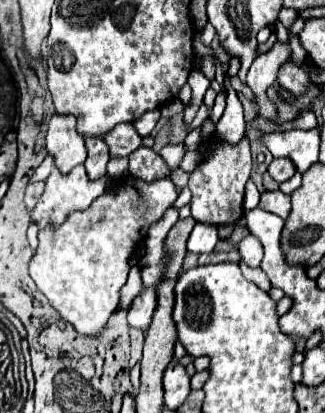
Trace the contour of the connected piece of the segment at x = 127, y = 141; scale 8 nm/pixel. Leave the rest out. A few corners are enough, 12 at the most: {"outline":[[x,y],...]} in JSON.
{"outline":[[132,123],[105,134],[111,156],[129,156],[142,145]]}

